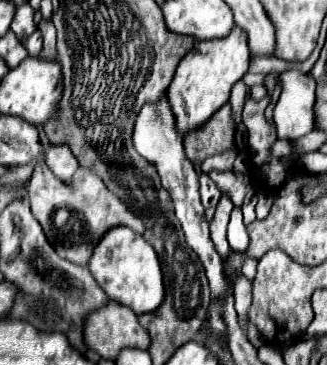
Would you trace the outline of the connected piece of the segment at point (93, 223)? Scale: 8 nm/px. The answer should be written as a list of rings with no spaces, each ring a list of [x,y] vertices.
[[[38,161],[28,181],[28,201],[32,207],[32,215],[42,225],[50,245],[60,257],[72,263],[86,265],[94,245],[106,233],[106,229],[112,229],[116,225],[128,225],[136,233],[144,231],[142,221],[134,217],[134,213],[130,213],[130,209],[126,209],[126,205],[102,185],[102,179],[84,169],[78,169],[70,183],[62,183],[54,177],[54,173],[44,161]]]

